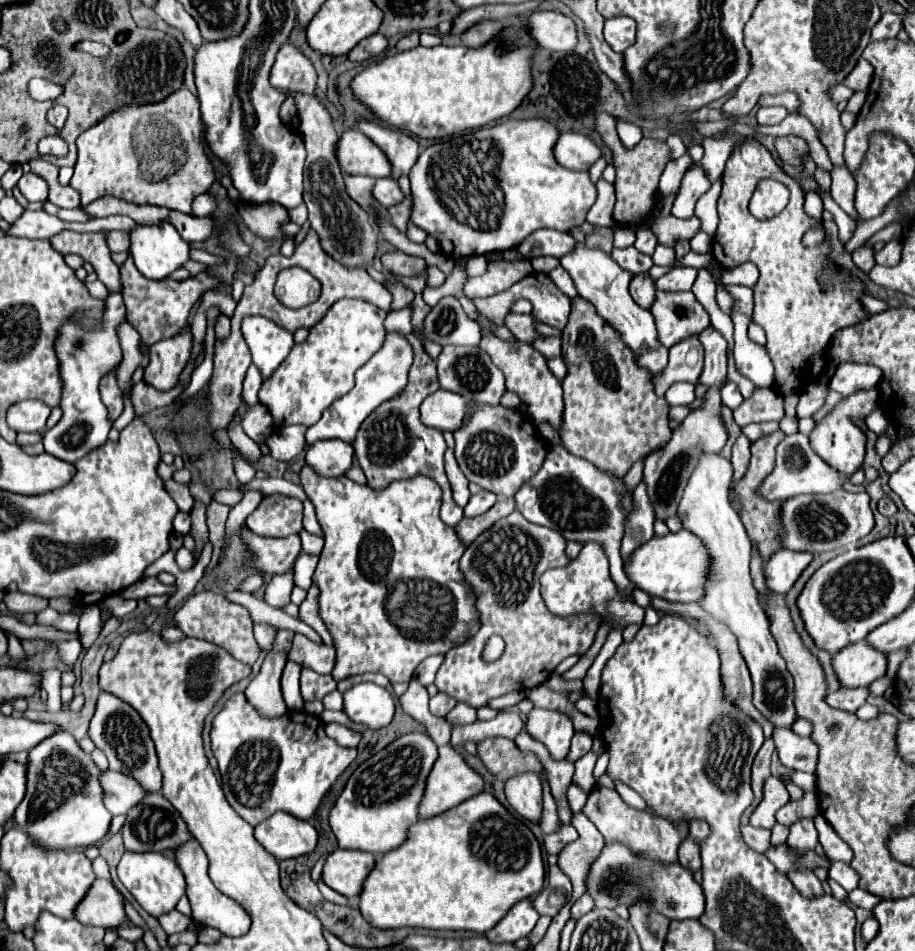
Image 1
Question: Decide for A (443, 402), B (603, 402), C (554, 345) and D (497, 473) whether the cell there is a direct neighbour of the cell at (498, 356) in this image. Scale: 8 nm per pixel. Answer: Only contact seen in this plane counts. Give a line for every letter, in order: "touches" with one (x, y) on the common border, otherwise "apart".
A: apart
B: touches (562, 405)
C: touches (539, 351)
D: touches (530, 418)

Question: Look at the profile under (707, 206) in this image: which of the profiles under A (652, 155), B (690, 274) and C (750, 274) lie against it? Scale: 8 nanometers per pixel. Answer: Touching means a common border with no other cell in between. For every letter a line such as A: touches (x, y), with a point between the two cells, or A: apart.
A: apart
B: apart
C: apart

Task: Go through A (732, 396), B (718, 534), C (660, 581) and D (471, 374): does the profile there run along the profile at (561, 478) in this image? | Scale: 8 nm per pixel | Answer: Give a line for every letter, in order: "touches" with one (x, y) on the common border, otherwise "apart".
A: apart
B: apart
C: touches (626, 575)
D: apart

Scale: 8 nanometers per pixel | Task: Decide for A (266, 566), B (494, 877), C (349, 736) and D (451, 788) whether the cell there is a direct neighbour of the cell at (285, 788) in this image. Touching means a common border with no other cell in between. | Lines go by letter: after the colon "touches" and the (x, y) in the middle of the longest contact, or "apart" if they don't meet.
A: apart
B: apart
C: touches (335, 740)
D: apart

